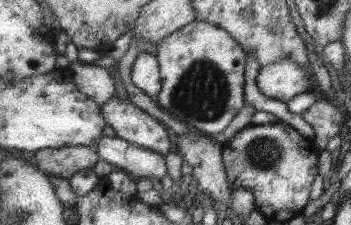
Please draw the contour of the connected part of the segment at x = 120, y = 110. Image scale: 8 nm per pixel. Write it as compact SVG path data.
M116 94L113 99L105 101L101 105L101 109L103 109L104 117L119 138L164 156L171 153L171 139L169 139L167 129L159 121L155 121L151 115L147 115L145 111L135 107L129 100L119 100Z

